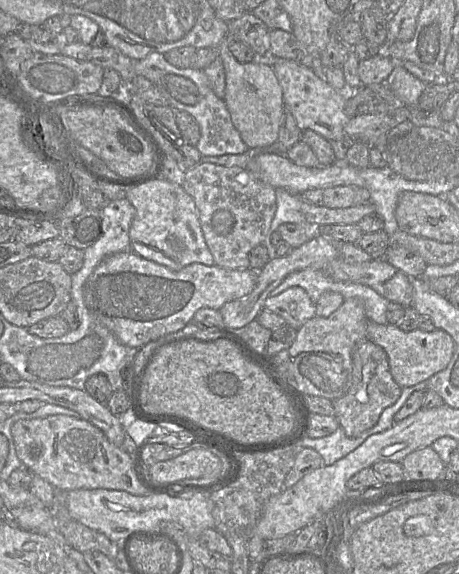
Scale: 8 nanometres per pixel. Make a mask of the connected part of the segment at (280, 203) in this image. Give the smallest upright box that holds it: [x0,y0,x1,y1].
[264,188,307,259]

